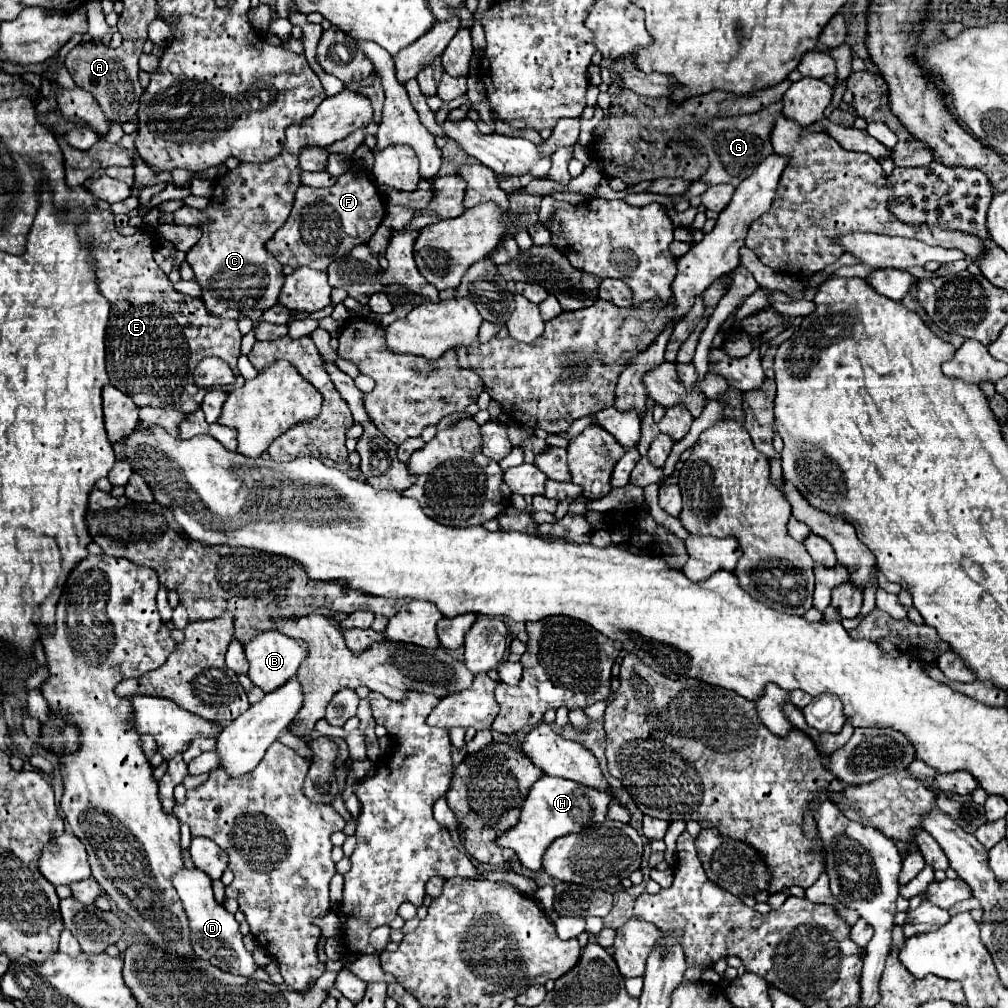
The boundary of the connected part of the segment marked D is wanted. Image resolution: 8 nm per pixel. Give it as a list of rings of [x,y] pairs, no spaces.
[[[183,867],[181,871],[177,871],[177,875],[173,875],[171,883],[173,883],[173,887],[183,903],[183,909],[187,913],[187,919],[189,919],[193,951],[201,959],[207,959],[209,963],[213,963],[215,967],[219,967],[227,973],[253,977],[255,969],[257,969],[253,955],[243,947],[243,935],[239,933],[239,923],[235,921],[233,913],[229,913],[221,903],[215,901],[211,877],[205,875],[205,871],[197,869],[197,867],[193,867],[193,869]]]

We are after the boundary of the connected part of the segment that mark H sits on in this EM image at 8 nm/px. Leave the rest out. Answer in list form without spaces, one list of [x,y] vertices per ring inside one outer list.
[[[543,775],[529,789],[529,795],[525,797],[525,803],[521,805],[519,823],[511,831],[497,837],[497,845],[515,851],[519,861],[523,863],[523,867],[539,871],[541,857],[543,857],[545,849],[549,847],[549,843],[553,843],[553,839],[557,839],[561,835],[581,833],[583,829],[587,829],[595,823],[603,823],[609,801],[611,801],[609,793],[595,791],[591,787],[573,783],[569,779]]]

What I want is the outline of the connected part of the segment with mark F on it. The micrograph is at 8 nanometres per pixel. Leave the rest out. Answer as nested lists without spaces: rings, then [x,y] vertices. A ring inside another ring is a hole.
[[[349,171],[337,179],[329,189],[315,189],[301,185],[295,193],[295,205],[287,223],[267,243],[269,251],[283,265],[313,267],[325,271],[333,259],[349,255],[349,251],[361,243],[367,243],[377,231],[385,215],[383,199],[377,185],[365,175],[365,171]]]

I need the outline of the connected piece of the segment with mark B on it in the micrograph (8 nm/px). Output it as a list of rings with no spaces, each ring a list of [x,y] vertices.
[[[267,631],[267,633],[259,633],[251,643],[245,645],[245,655],[249,661],[247,677],[251,679],[253,685],[263,689],[263,693],[269,693],[285,685],[297,673],[297,669],[305,661],[305,655],[309,655],[309,647],[305,647],[303,641],[291,639],[279,631]]]

